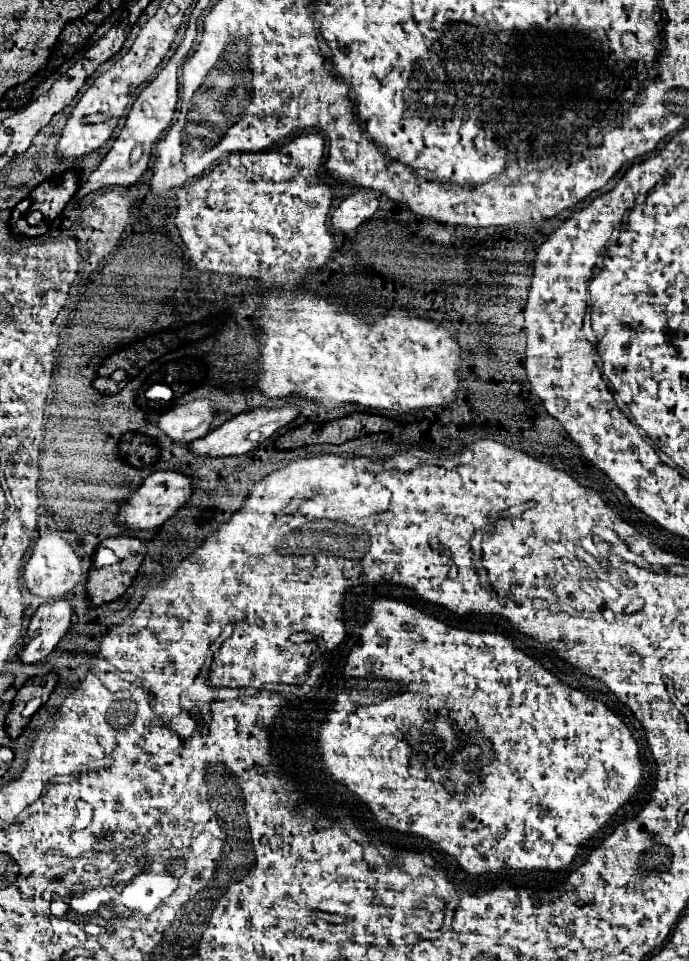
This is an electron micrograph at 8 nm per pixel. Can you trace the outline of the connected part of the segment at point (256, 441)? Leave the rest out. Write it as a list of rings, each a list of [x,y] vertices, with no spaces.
[[[288,403],[284,407],[278,409],[268,409],[268,407],[260,407],[260,409],[252,409],[246,413],[240,413],[236,417],[232,417],[230,421],[226,421],[224,425],[220,425],[218,429],[210,431],[206,437],[192,441],[192,451],[196,455],[212,455],[212,457],[228,457],[228,455],[242,455],[248,453],[252,449],[256,449],[258,445],[262,445],[266,439],[270,439],[278,429],[290,425],[296,417],[300,415],[300,407],[296,403]]]

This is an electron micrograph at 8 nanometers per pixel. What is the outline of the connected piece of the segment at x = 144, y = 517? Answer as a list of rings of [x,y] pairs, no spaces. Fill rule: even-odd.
[[[156,471],[140,485],[134,495],[130,495],[128,503],[120,509],[116,519],[128,529],[156,529],[190,501],[190,497],[194,495],[194,485],[194,475],[186,475],[182,471]]]

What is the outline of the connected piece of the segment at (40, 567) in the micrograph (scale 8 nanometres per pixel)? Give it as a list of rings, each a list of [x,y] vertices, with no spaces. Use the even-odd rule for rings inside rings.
[[[40,535],[24,567],[22,579],[34,595],[40,595],[46,599],[58,599],[58,597],[64,597],[82,579],[82,563],[80,563],[80,557],[70,547],[70,543],[60,535]]]

